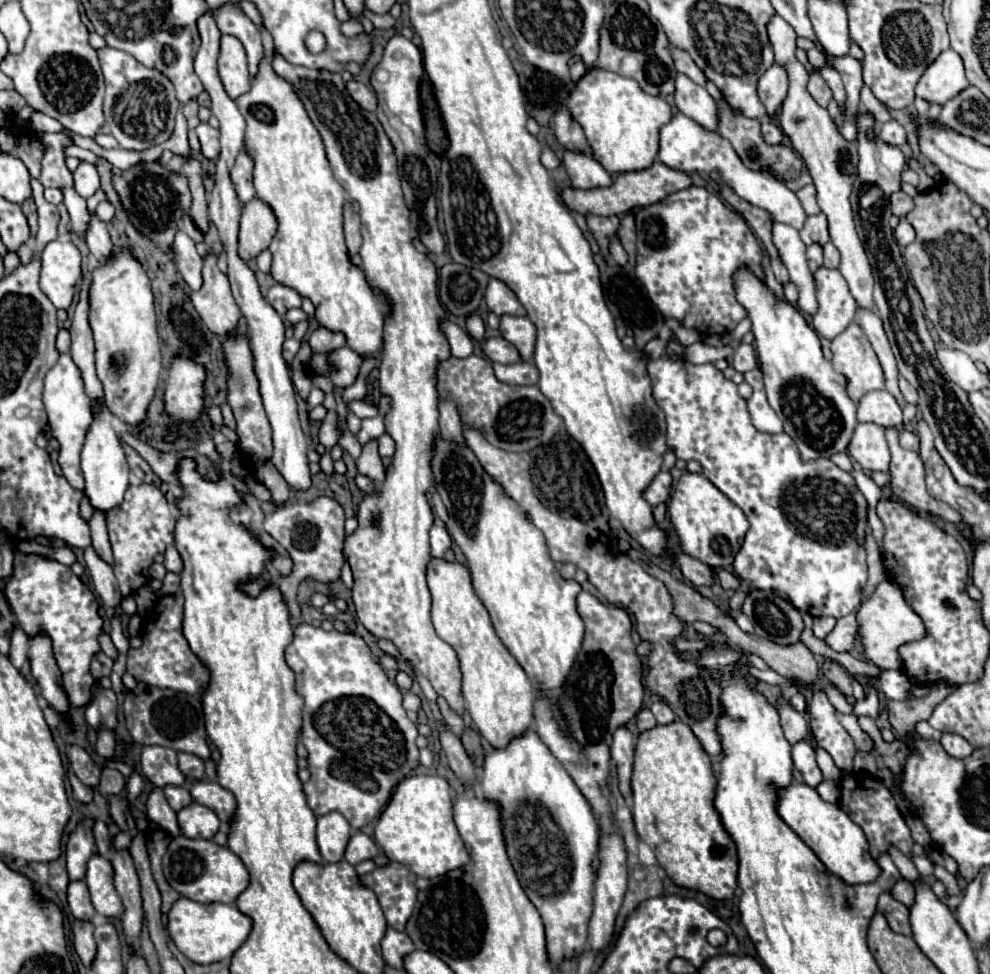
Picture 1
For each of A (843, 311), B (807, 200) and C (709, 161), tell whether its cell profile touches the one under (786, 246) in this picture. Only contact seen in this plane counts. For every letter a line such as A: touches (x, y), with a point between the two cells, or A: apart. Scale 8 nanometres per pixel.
A: touches (815, 295)
B: apart
C: touches (787, 224)

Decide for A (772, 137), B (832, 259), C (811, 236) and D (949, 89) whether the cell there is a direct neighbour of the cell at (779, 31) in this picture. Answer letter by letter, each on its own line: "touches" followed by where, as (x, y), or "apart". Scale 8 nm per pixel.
A: touches (781, 129)
B: touches (838, 252)
C: touches (827, 224)
D: apart

